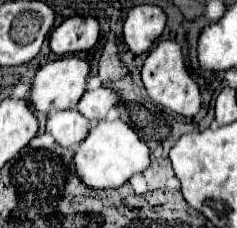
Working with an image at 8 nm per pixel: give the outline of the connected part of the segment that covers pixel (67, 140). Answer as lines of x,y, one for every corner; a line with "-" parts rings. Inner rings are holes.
77,109
59,111
47,121
47,133
51,133
61,147
79,145
83,137
87,137
87,131
91,131
91,121
85,119

